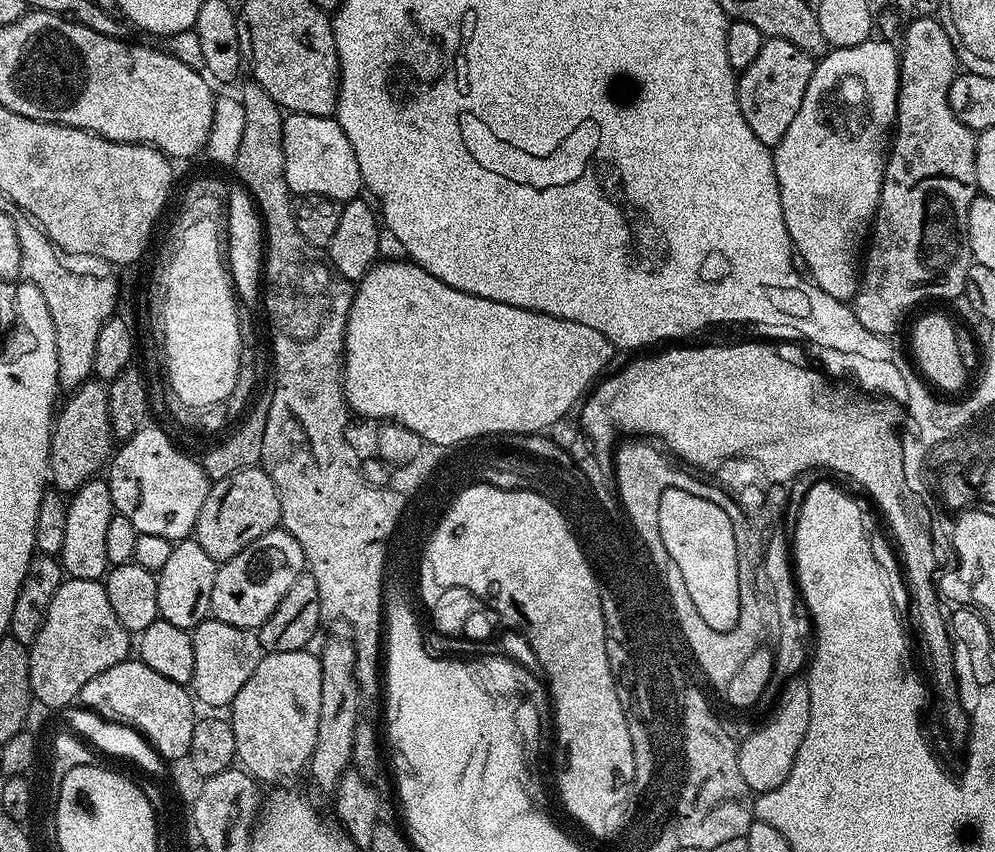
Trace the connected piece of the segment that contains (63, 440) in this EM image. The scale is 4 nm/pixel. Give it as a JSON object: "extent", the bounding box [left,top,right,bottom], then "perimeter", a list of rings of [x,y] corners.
{"extent":[48,378,114,494],"perimeter":[[[89,378],[71,393],[68,401],[59,405],[52,426],[52,441],[48,451],[50,484],[61,494],[79,490],[87,480],[109,463],[114,452],[114,437],[108,413],[108,389],[101,381]]]}

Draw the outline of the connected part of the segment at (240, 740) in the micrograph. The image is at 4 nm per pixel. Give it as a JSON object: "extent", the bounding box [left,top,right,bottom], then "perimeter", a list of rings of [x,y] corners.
{"extent":[230,651,322,785],"perimeter":[[[315,651],[269,652],[261,656],[254,674],[230,705],[230,723],[237,743],[235,759],[245,772],[265,785],[294,779],[309,767],[314,754],[321,706],[322,666]]]}

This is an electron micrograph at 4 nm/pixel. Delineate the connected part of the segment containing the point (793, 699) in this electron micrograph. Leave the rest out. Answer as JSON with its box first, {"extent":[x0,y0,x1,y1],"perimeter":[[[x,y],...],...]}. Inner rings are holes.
{"extent":[738,674,810,794],"perimeter":[[[797,674],[790,680],[783,681],[780,692],[780,705],[776,713],[761,728],[756,728],[743,741],[739,741],[738,769],[746,778],[753,794],[769,792],[790,774],[790,766],[794,766],[794,758],[798,754],[798,746],[802,746],[802,738],[806,738],[806,726],[810,726],[810,686],[803,675]]]}

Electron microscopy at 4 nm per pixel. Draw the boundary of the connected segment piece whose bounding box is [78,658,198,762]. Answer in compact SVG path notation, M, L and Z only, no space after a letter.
M138 658L118 662L118 666L102 670L98 678L90 678L90 682L82 686L78 700L84 708L107 720L135 728L147 737L147 741L165 761L182 758L190 750L198 719L197 705L191 691L178 682L170 682L170 678L162 678L158 670L150 670L150 666Z

